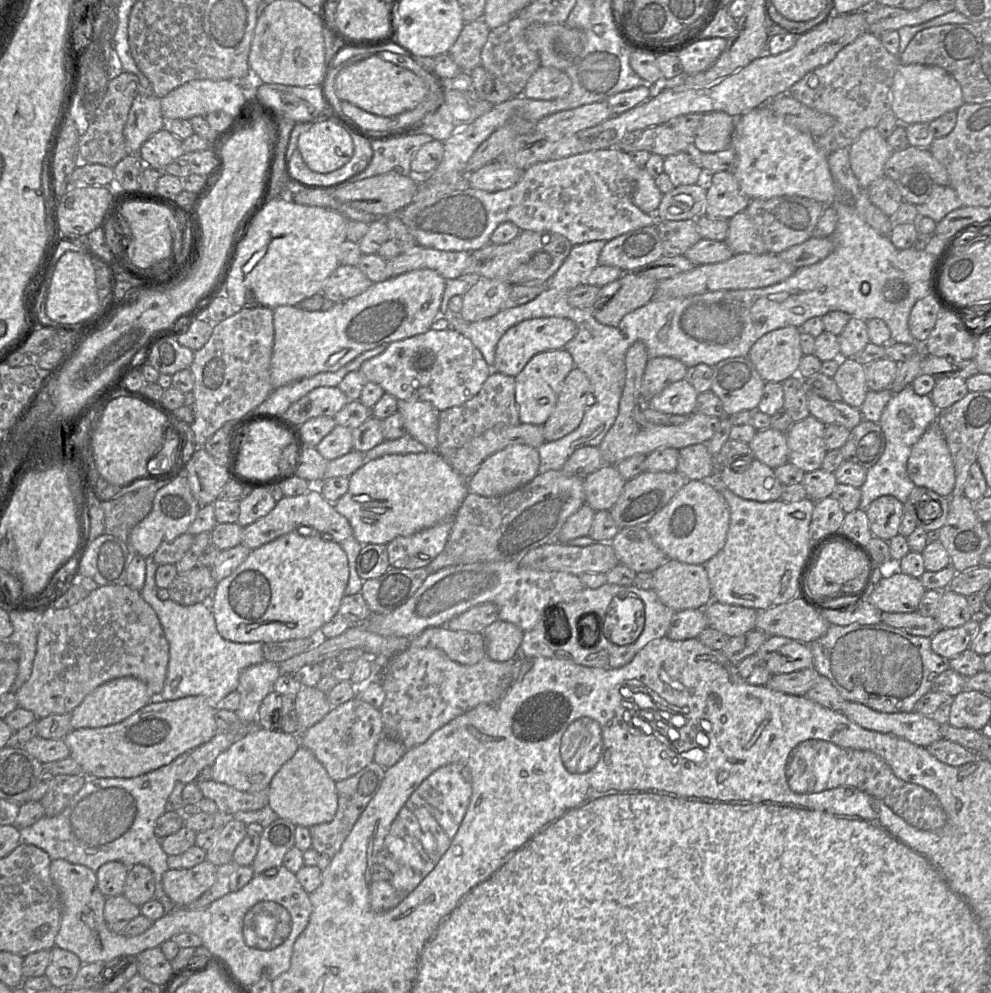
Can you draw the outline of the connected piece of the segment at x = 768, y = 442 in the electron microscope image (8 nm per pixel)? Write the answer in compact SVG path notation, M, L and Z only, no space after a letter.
M773 428L757 431L748 443L754 459L775 469L788 462L786 433Z

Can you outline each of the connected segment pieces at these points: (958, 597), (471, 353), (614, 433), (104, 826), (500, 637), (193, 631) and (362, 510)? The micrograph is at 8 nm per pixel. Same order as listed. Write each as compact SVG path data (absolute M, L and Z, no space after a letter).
M942 590L937 616L935 617L943 628L955 628L975 618L967 597L951 590Z
M448 328L442 331L429 329L423 334L389 343L382 354L365 361L359 371L367 382L378 384L385 393L394 396L397 400L427 401L439 411L443 411L473 398L493 369L469 339Z
M641 341L634 342L627 350L625 357L626 380L620 399L618 416L598 445L607 465L616 465L620 461L637 454L648 455L660 448L680 450L687 446L707 443L719 428L721 418L700 412L690 414L689 419L680 425L656 425L647 421L642 414L644 404L640 394L647 362L648 352L645 344Z
M185 752L170 764L134 778L86 778L83 787L60 814L53 817L44 815L33 825L19 829L19 843L42 849L51 861L63 859L72 864L86 866L94 872L110 861L119 861L129 868L137 864L147 866L154 876L154 898L163 905L165 913L174 910L174 903L162 887L163 874L169 869L168 855L162 849L161 839L155 834L155 825L157 819L166 811L182 812L182 791L185 784L177 781L177 770L189 755L190 752Z
M496 620L482 633L487 657L491 660L505 662L518 656L524 632L515 624Z
M152 556L145 558L145 562L146 578L141 595L157 614L169 643L167 675L163 690L157 697L172 701L188 696L204 696L213 707L218 707L229 693L237 689L242 671L264 661L264 643L238 643L224 639L217 630L213 612L203 602L183 606L170 598L160 600L155 583L158 565Z
M437 451L384 455L366 461L348 478L347 492L332 504L348 520L353 537L362 545L387 545L396 537L410 536L442 521L453 519L469 493L468 479L456 472Z

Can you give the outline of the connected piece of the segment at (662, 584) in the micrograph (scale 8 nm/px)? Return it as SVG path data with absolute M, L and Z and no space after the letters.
M668 559L652 574L653 590L674 611L704 608L713 600L709 577L702 564Z

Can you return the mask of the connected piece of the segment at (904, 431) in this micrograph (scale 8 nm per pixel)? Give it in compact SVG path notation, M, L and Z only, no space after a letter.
M911 385L893 394L891 389L868 390L859 408L863 419L879 423L885 437L885 448L879 460L867 469L864 484L860 487L859 509L865 510L872 501L883 495L891 495L903 504L908 500L915 484L907 474L907 461L913 445L921 438L927 428L938 418L938 409L930 395L918 395Z

